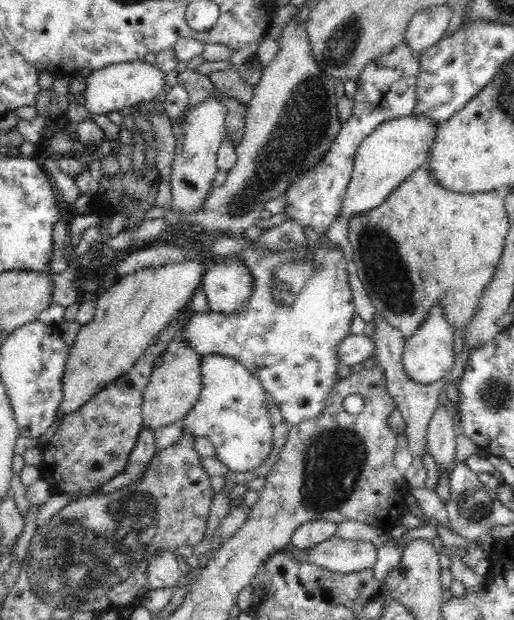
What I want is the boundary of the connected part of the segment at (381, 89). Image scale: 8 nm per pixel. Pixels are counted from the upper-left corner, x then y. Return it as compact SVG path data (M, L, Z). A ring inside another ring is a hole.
M400 42L390 54L382 54L362 68L357 78L357 91L353 96L352 116L342 123L338 136L322 162L301 174L285 192L285 212L288 212L289 220L304 230L310 226L310 230L314 230L318 236L324 236L330 230L330 224L341 212L342 199L353 173L358 146L382 122L410 116L414 112L417 105L419 60L420 54L412 52L405 42Z

